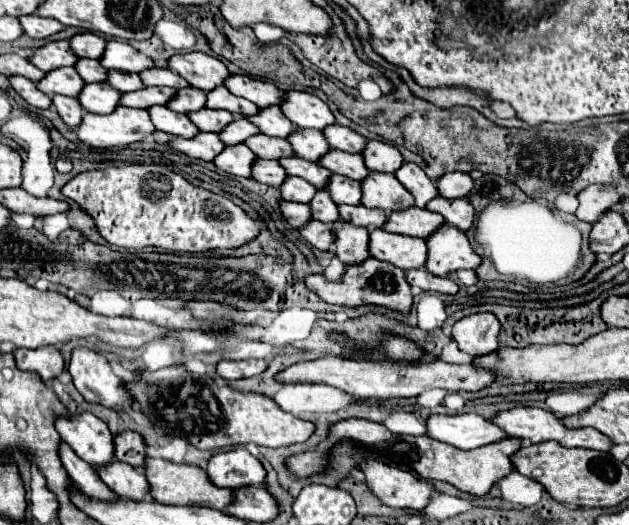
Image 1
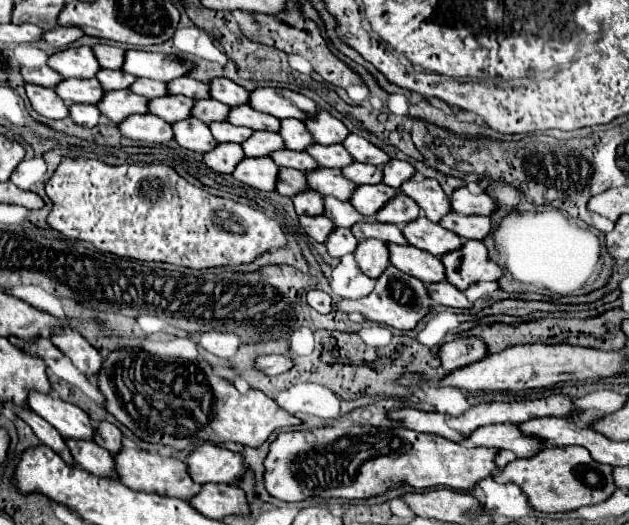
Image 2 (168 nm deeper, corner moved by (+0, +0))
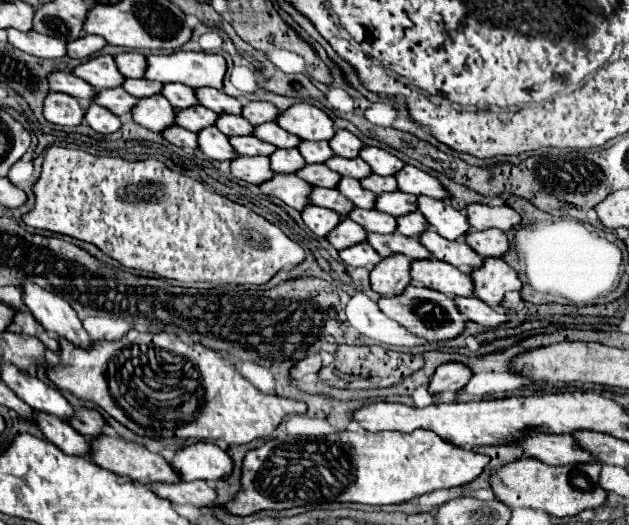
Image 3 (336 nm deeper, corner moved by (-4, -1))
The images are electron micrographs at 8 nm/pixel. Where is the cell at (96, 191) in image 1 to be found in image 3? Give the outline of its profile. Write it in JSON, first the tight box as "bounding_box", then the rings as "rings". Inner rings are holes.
{"bounding_box":[22,146,304,284],"rings":[[[50,146],[44,154],[42,176],[34,184],[36,204],[22,220],[24,224],[54,232],[64,222],[64,234],[96,244],[104,254],[126,268],[154,272],[164,278],[176,278],[184,284],[212,282],[222,284],[264,284],[278,270],[290,270],[304,260],[304,250],[290,240],[278,226],[258,216],[250,208],[236,204],[204,184],[172,172],[158,160],[128,162],[112,156],[92,156],[82,150]]]}

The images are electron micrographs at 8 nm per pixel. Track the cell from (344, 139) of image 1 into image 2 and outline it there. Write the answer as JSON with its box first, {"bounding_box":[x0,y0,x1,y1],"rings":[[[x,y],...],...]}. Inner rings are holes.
{"bounding_box":[342,133,390,167],"rings":[[[350,133],[350,137],[346,137],[342,145],[350,151],[350,155],[352,155],[358,163],[370,163],[370,165],[382,167],[382,165],[386,165],[386,163],[390,161],[390,157],[388,157],[382,149],[378,149],[376,145],[372,145],[370,141],[366,141],[366,139],[360,137],[360,135]]]}

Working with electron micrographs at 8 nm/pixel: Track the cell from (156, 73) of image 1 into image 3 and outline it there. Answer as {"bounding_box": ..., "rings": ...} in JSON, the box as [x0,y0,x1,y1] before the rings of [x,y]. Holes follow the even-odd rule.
{"bounding_box":[196,88,242,114],"rings":[[[196,88],[196,98],[202,106],[214,110],[216,114],[240,114],[242,110],[242,104],[240,100],[224,94],[222,90],[216,90],[216,88]]]}

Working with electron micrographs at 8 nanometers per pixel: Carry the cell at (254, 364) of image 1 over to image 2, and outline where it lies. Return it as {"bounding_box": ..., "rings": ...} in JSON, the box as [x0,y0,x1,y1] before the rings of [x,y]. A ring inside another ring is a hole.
{"bounding_box":[256,355,294,375],"rings":[[[264,355],[264,357],[258,357],[258,361],[256,361],[256,369],[266,375],[286,373],[292,369],[292,365],[294,365],[294,361],[284,355]]]}

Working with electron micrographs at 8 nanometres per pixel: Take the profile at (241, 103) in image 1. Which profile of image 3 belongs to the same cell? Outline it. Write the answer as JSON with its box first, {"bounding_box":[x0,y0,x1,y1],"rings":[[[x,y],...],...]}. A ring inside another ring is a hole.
{"bounding_box":[254,122,300,148],"rings":[[[264,122],[264,124],[254,126],[254,136],[274,146],[280,146],[280,148],[294,148],[296,142],[300,142],[294,134],[282,130],[278,122]]]}

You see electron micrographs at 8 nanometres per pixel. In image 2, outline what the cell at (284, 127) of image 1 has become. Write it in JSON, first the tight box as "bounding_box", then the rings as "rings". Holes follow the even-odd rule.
{"bounding_box":[280,119,314,151],"rings":[[[284,119],[280,127],[280,135],[286,141],[286,149],[292,151],[306,151],[308,145],[314,145],[314,137],[308,133],[306,125],[302,121],[294,119]]]}

